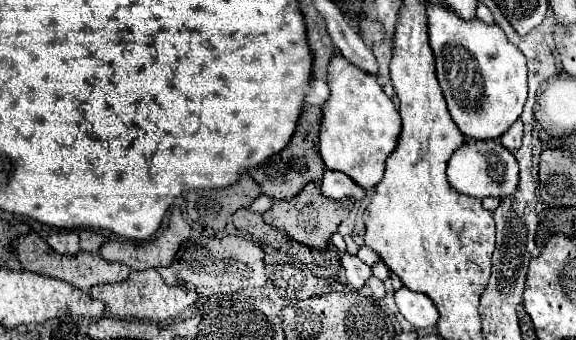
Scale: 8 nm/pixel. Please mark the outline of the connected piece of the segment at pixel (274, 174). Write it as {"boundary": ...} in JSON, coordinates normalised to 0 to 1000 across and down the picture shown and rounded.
{"boundary":[[[533,309],[526,321],[526,332],[523,332],[516,391],[509,397],[502,426],[491,444],[484,444],[481,456],[467,462],[457,485],[450,485],[443,497],[432,497],[432,515],[450,538],[457,568],[467,574],[470,585],[505,585],[533,538],[554,532],[561,521],[568,491],[561,485],[561,468],[554,462],[554,362],[557,362],[557,344],[561,344],[561,321],[557,315]]]}

